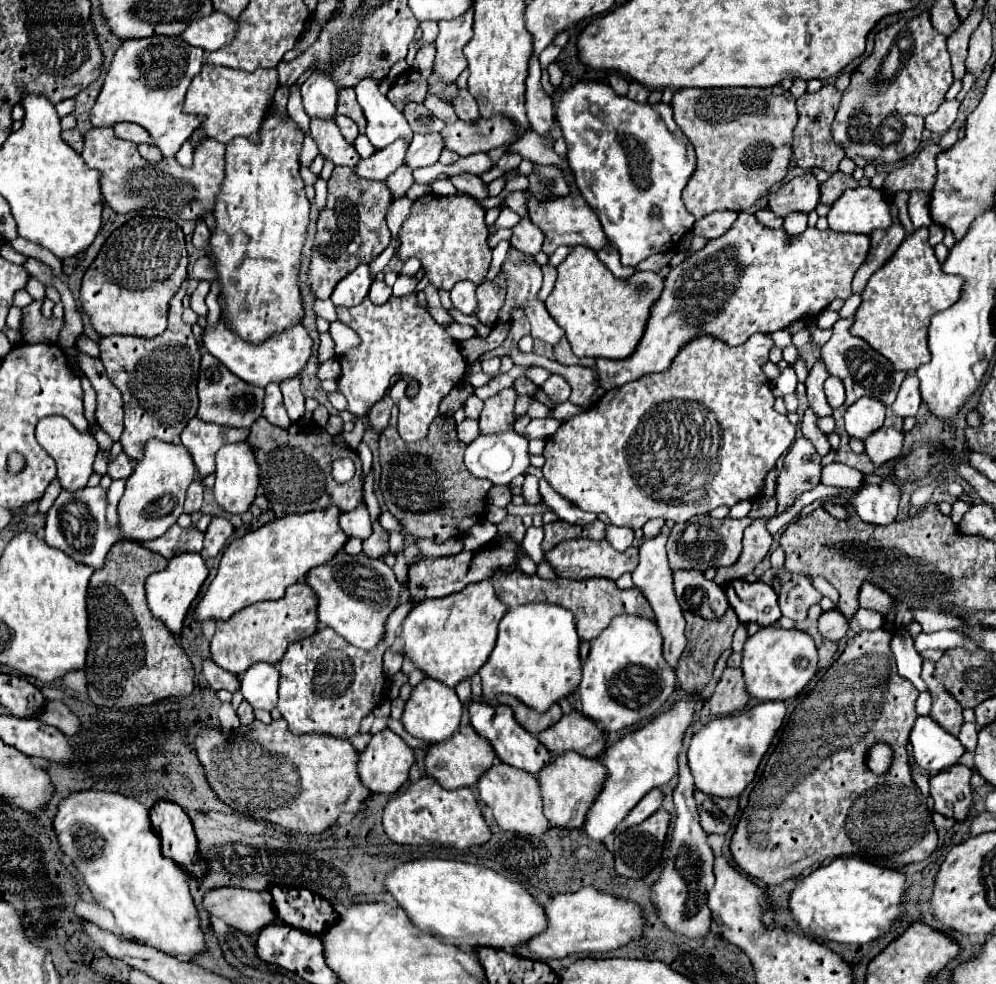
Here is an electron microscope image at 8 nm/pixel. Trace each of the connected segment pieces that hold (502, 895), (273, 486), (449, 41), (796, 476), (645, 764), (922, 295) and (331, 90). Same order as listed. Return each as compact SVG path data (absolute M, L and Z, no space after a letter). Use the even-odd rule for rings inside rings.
M423 858L389 872L385 886L417 928L435 934L445 944L515 948L547 930L545 910L527 888L477 864Z
M257 422L251 426L251 434L247 438L247 444L251 446L261 478L259 484L263 488L263 496L269 500L275 516L287 516L287 514L305 514L311 510L323 510L329 506L337 506L341 512L351 512L363 498L361 494L361 460L355 450L343 450L333 442L333 436L329 436L325 430L313 432L313 430L301 430L293 436L285 434L277 440L271 438L259 452L257 452ZM339 458L351 458L357 466L355 476L347 484L339 484L331 478L331 462Z
M473 12L463 14L455 20L439 22L439 36L435 40L435 72L443 84L453 84L459 74L467 68L463 46L473 36Z
M805 436L797 438L785 456L783 470L777 478L775 498L779 502L777 516L787 512L795 498L807 490L813 490L821 482L821 456Z
M689 696L673 704L671 710L657 714L649 724L645 724L641 730L627 734L613 746L605 750L605 754L599 758L603 766L607 768L609 776L605 780L603 792L593 802L587 822L583 830L591 840L605 840L609 834L613 834L615 826L627 816L627 812L653 788L661 788L667 782L671 782L677 776L677 754L681 750L683 734L687 726L693 720L695 702L699 696Z
M929 228L909 234L895 254L869 278L863 302L855 312L851 334L863 338L871 348L889 358L895 370L913 372L919 364L927 364L931 354L927 348L927 328L933 314L947 310L961 296L963 278L949 276L941 270L929 244Z
M313 72L301 86L301 98L303 98L303 108L311 118L323 118L323 120L333 120L335 110L337 110L337 86L335 82L321 74Z

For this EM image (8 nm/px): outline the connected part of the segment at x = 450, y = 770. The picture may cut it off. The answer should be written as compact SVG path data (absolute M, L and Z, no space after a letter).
M471 724L461 726L447 742L433 744L431 750L427 752L425 758L425 768L427 774L433 776L443 788L463 788L463 786L473 786L481 774L487 772L497 762L497 754L491 744L487 744L485 738L481 738Z

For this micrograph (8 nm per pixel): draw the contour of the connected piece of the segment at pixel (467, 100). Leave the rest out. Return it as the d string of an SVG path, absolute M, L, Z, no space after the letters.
M461 90L457 92L455 100L453 100L453 108L455 108L455 114L459 120L471 124L471 122L477 122L479 120L479 110L477 110L477 102L475 98L467 92L467 90Z

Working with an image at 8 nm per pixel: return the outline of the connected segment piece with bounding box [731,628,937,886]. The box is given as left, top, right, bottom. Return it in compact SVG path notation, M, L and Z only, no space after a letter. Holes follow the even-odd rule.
M885 628L863 630L849 638L839 660L831 664L789 716L731 838L731 854L745 874L771 886L803 874L805 868L823 864L825 858L861 856L879 866L899 868L925 860L937 848L937 830L927 808L927 798L911 778L907 752L907 734L917 718L915 698L919 690L909 680L899 678L895 658L889 650L891 638L893 632ZM875 742L889 742L895 754L885 776L875 776L865 766L867 748Z

